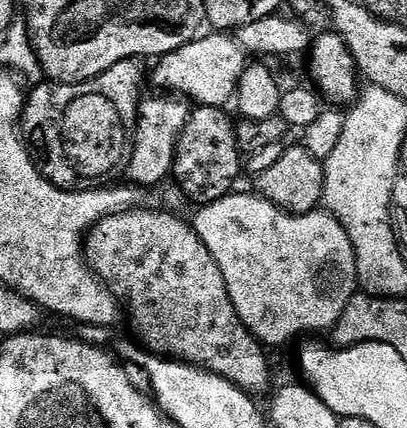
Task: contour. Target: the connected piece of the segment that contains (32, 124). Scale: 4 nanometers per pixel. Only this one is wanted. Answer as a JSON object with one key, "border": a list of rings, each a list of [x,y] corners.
{"border":[[[125,59],[120,61],[112,69],[108,69],[103,75],[97,75],[94,79],[88,80],[87,83],[55,83],[53,81],[43,81],[33,88],[26,95],[26,106],[22,108],[22,122],[20,124],[20,130],[24,137],[32,137],[28,134],[28,129],[36,129],[38,133],[46,133],[46,123],[50,123],[50,109],[52,109],[52,117],[54,117],[54,103],[60,103],[58,109],[62,107],[70,107],[70,105],[64,105],[66,101],[70,101],[74,95],[102,95],[106,93],[106,97],[110,97],[118,109],[122,111],[122,117],[120,117],[120,137],[118,141],[124,143],[126,147],[126,157],[124,157],[124,165],[122,168],[129,172],[130,162],[132,161],[132,153],[134,152],[134,132],[138,129],[138,111],[140,104],[144,98],[144,92],[142,92],[142,86],[148,83],[148,71],[144,68],[143,60],[140,59]]]}

